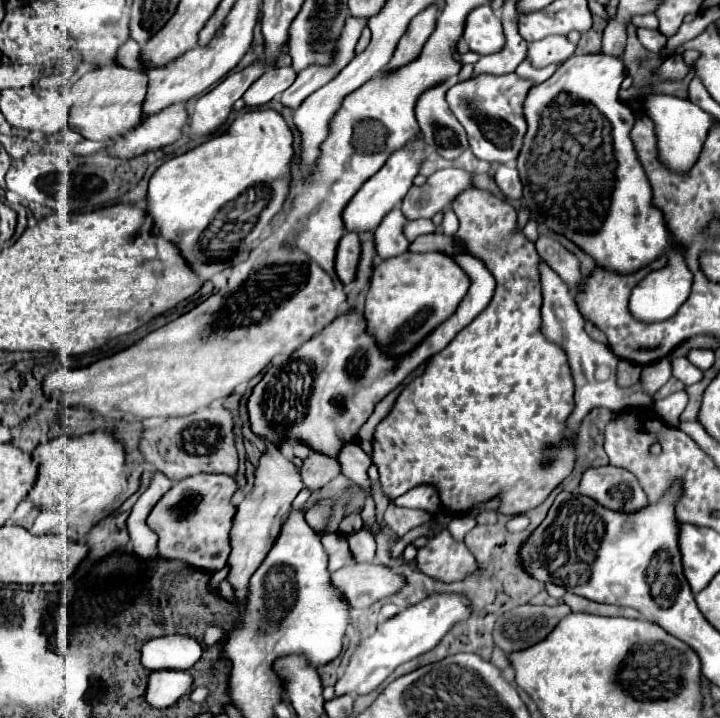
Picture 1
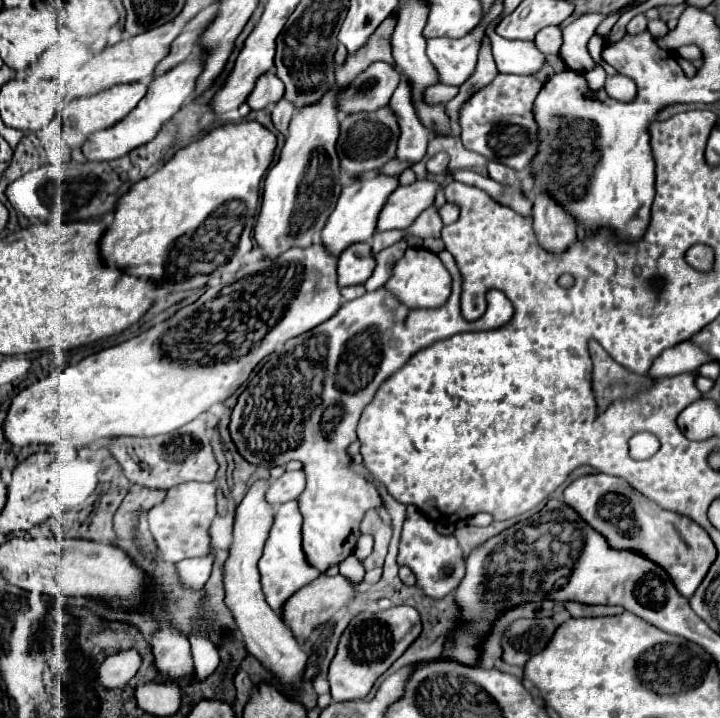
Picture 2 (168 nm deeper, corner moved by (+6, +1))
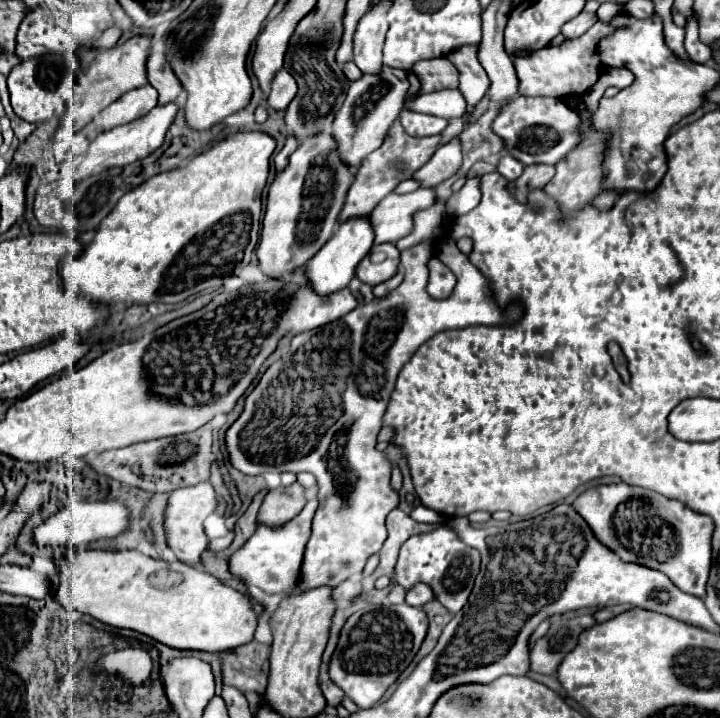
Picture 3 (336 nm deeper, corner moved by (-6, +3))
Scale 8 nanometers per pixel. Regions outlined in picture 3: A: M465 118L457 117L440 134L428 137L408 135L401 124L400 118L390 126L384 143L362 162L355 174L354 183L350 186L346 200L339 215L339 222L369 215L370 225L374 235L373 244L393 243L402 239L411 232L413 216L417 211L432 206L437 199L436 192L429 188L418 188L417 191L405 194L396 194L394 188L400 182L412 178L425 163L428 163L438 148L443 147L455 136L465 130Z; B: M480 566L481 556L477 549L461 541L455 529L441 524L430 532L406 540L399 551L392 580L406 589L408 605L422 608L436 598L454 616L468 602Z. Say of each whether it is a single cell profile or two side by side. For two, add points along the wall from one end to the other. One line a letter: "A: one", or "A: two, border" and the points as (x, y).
A: two, border (393, 192), (388, 193), (369, 214)
B: two, border (407, 592), (417, 583), (424, 583), (435, 597)

